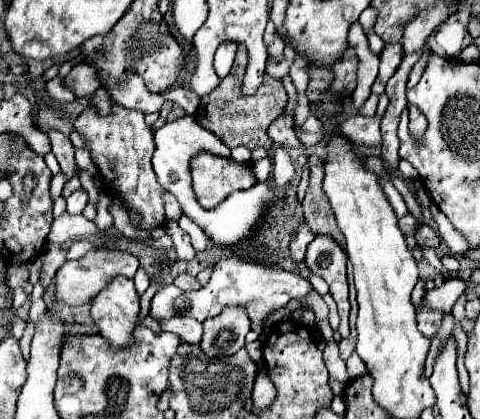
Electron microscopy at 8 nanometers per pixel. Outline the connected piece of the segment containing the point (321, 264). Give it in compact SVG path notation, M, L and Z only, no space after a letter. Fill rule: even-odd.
M317 234L315 240L307 246L305 266L311 274L321 276L329 284L329 292L337 302L341 324L339 332L343 338L349 336L349 292L347 292L347 254L341 250L341 244L327 236Z

